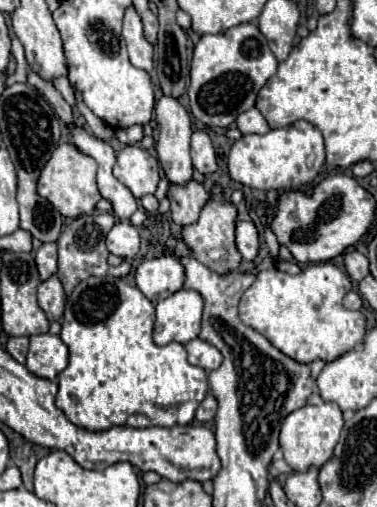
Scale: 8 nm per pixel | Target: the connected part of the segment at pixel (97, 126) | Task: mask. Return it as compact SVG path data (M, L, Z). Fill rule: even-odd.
M74 88L74 96L76 96L76 108L78 108L78 112L86 118L86 124L90 126L90 130L94 132L94 136L98 136L98 138L102 138L102 140L114 138L114 130L112 130L108 124L104 124L102 120L98 120L98 118L88 110L88 106L82 102L82 98L80 98L80 94L78 94L76 88Z

